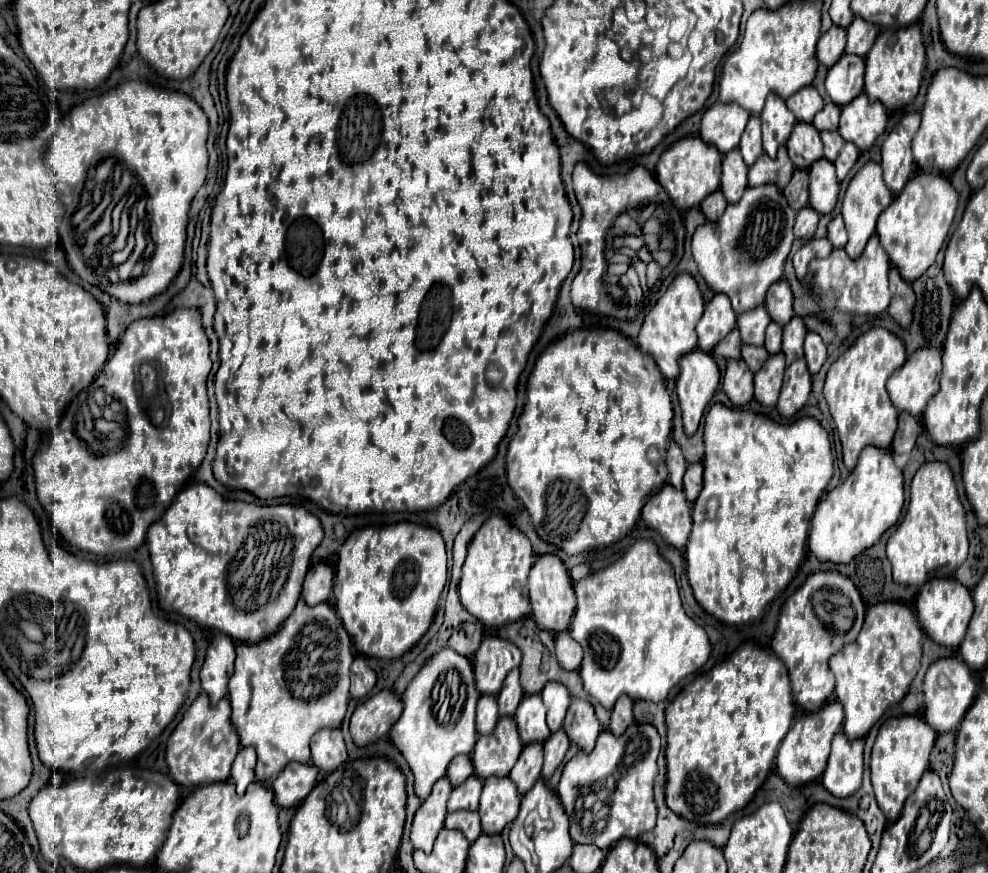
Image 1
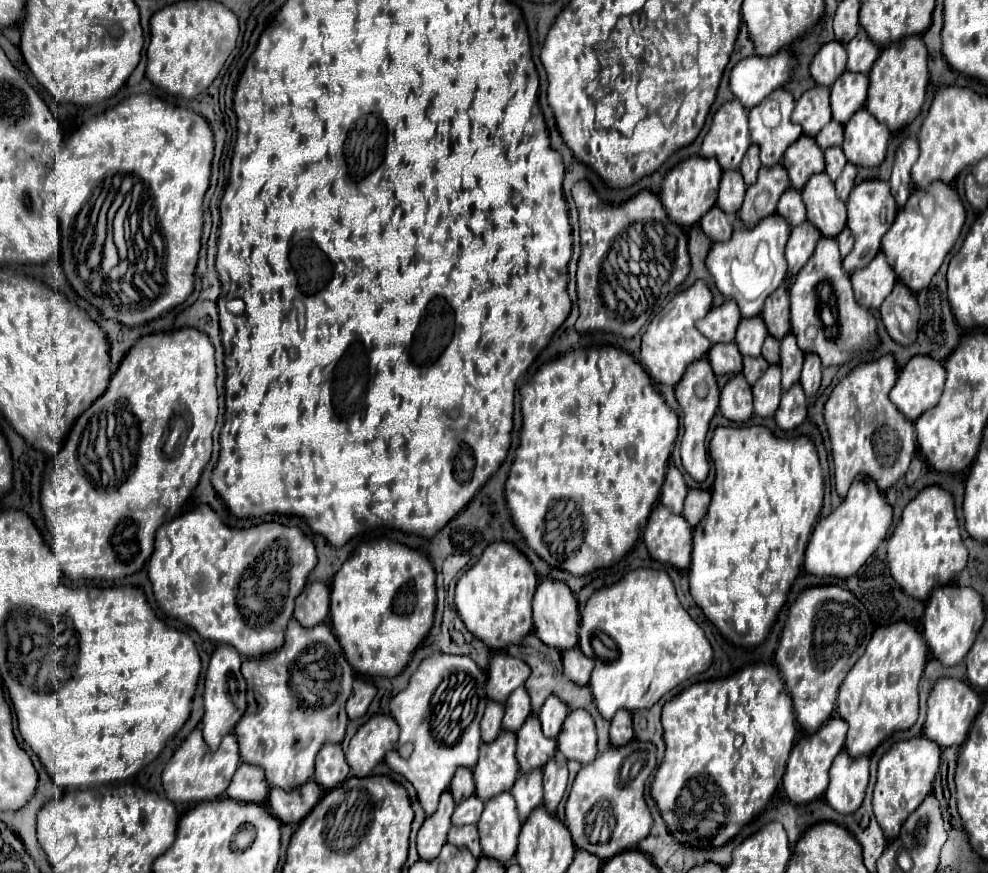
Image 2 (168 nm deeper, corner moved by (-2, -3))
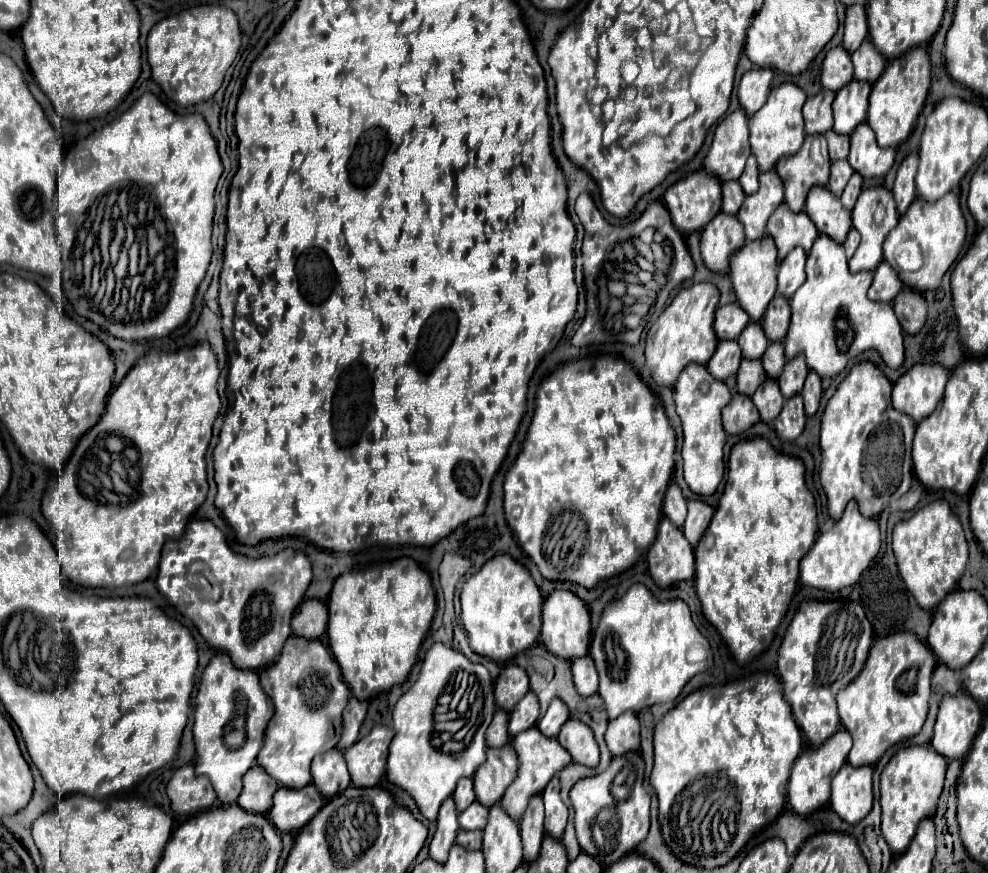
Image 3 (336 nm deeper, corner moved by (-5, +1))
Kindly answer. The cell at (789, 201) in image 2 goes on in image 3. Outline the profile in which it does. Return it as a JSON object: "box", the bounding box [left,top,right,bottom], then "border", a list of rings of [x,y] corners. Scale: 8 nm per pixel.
{"box":[767,202,817,260],"border":[[[785,202],[771,214],[771,220],[767,222],[767,232],[773,236],[777,244],[779,260],[795,246],[801,246],[809,252],[817,236],[817,228],[807,216],[807,212],[791,212],[791,208],[787,208]]]}

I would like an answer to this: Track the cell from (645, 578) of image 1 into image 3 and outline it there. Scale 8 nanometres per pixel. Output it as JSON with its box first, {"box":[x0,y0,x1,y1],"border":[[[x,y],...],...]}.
{"box":[589,584,713,718],"border":[[[633,584],[623,594],[623,598],[611,600],[603,608],[601,620],[589,644],[589,656],[595,660],[599,672],[599,696],[605,702],[609,718],[617,718],[627,710],[639,712],[653,704],[673,702],[687,684],[687,680],[703,672],[713,662],[711,644],[695,626],[689,606],[681,598],[657,600],[645,584]]]}

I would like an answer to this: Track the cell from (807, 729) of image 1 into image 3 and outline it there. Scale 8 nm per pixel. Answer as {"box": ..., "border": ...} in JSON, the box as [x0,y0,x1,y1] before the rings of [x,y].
{"box":[789,728,851,816],"border":[[[841,728],[831,738],[827,738],[827,742],[823,742],[819,748],[809,748],[795,760],[789,778],[789,804],[795,814],[803,816],[829,802],[831,778],[845,764],[849,750],[851,750],[851,734]]]}

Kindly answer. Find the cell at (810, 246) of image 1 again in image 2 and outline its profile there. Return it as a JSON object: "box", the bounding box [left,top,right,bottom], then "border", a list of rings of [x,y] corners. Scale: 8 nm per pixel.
{"box":[790,238,880,368],"border":[[[820,238],[812,258],[806,262],[796,282],[790,286],[790,322],[800,348],[816,354],[824,368],[850,362],[852,356],[874,352],[880,346],[876,318],[854,300],[850,276],[844,274],[842,258],[834,238]]]}

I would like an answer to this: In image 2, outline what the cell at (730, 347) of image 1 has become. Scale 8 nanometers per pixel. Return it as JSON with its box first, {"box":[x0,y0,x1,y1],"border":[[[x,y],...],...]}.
{"box":[708,342,742,376],"border":[[[730,342],[730,344],[714,344],[710,348],[710,352],[708,352],[708,362],[710,362],[716,376],[742,372],[742,354],[738,352],[734,342]]]}

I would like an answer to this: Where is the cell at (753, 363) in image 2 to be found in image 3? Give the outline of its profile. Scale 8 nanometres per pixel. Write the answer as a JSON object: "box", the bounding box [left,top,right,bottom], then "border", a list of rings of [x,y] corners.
{"box":[737,360,767,394],"border":[[[743,360],[739,372],[737,372],[737,390],[743,394],[753,394],[755,388],[767,378],[763,362],[761,360]]]}

